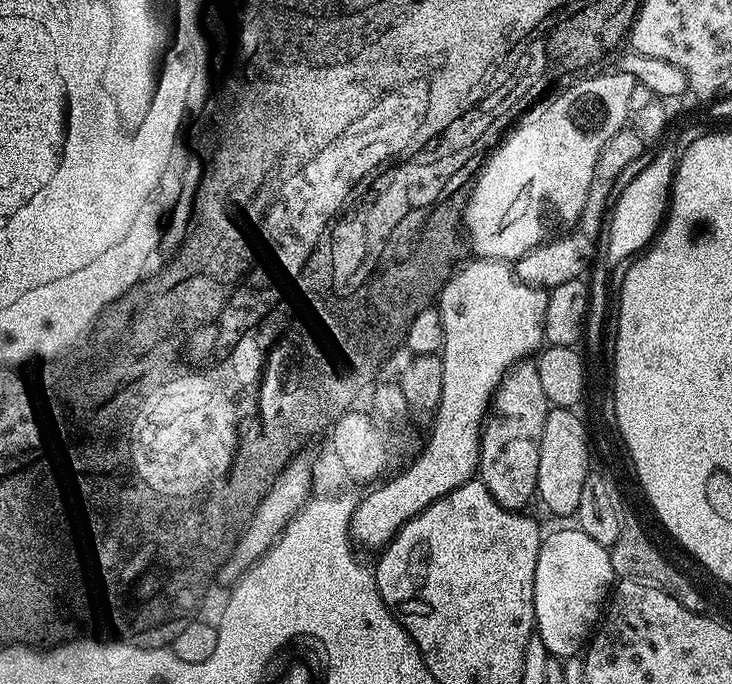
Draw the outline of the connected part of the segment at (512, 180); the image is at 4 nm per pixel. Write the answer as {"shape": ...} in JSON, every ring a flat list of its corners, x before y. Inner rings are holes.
{"shape":[[604,70,599,75,585,75,576,81,577,84,562,89,549,104,537,102,523,113,480,169,476,183,472,185,472,195,468,197,468,205,464,207,462,221,466,239,477,257,515,262,539,244,547,244,579,225,576,223,588,204,592,184,597,183,596,167,602,146,606,146,606,142,610,142,610,138,629,123,630,94,636,78,623,70]]}

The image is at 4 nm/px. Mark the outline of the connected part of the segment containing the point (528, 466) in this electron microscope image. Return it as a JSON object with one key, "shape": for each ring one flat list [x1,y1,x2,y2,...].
{"shape":[[521,362,514,365,514,367,507,372,504,376,504,381,498,386,495,396,492,397,490,405,490,411,484,422,484,431,480,434,480,467,478,469,478,480,486,491,492,495,492,500,500,508,509,508,512,514,519,513,527,506,531,500,534,500,536,496,536,487,538,486,538,454,542,454,542,430,546,430,546,418,550,411,550,405,546,398,546,393,542,390,542,381,538,378,538,370,536,369,535,363,532,362]]}

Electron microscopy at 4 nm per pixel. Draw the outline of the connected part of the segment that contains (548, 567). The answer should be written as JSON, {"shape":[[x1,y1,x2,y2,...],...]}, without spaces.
{"shape":[[571,527,560,528,557,532,552,532,549,536,547,533,543,537,534,574,534,614,536,615,534,632,542,638,542,646,546,646,549,657,552,658,575,656,589,643,614,584,609,549,594,542,594,538,581,532,579,527]]}

